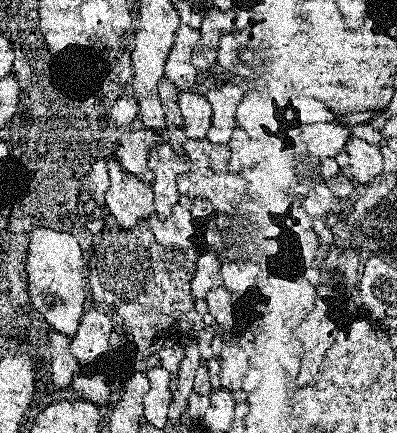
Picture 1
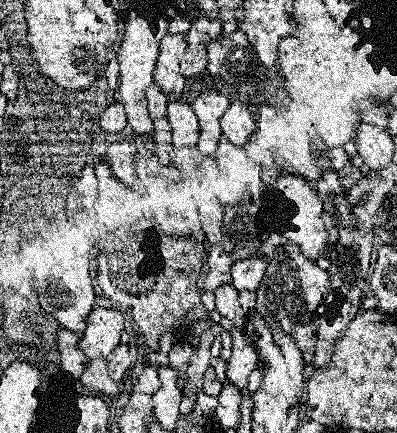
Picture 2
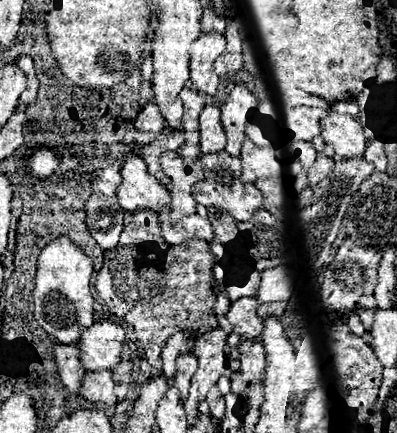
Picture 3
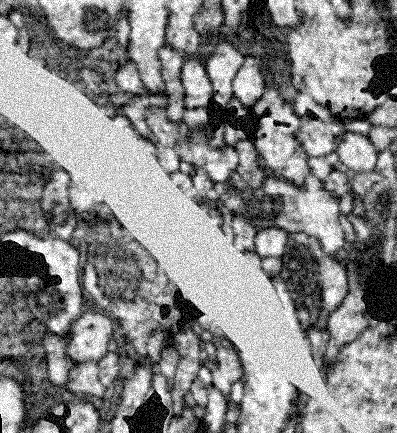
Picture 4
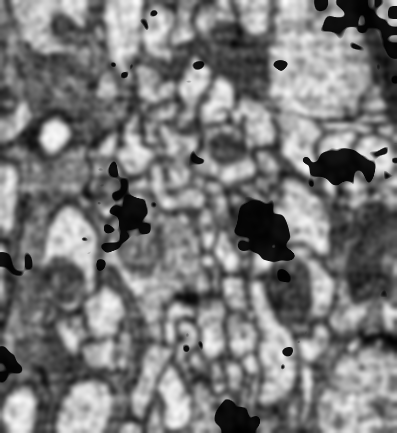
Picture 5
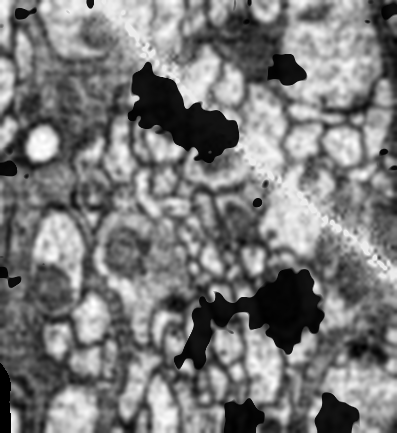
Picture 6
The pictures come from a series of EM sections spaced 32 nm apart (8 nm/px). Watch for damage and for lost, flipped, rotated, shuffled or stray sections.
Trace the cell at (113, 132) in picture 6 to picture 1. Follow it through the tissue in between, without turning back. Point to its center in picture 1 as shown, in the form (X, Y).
(130, 200)

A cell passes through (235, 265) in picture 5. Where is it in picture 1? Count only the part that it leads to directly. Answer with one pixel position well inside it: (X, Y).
(208, 276)

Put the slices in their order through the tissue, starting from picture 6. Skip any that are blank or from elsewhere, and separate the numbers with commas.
6, 5, 3, 4, 2, 1

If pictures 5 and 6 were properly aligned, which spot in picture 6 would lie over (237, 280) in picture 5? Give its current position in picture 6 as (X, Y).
(225, 289)

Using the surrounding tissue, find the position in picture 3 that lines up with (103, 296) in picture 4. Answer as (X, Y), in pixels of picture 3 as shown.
(119, 306)

